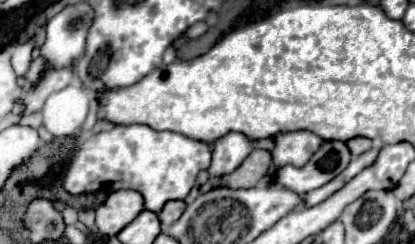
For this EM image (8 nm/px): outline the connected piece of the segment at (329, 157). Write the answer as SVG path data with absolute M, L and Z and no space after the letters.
M324 142L320 150L308 160L306 166L282 166L274 172L268 172L262 182L270 184L276 182L278 186L286 190L294 190L296 194L306 194L310 190L316 190L324 184L328 184L332 178L336 178L350 162L350 150L344 142Z

